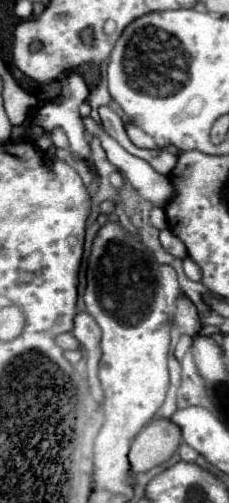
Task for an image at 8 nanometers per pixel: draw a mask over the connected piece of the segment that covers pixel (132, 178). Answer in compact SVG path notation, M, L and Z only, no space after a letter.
M102 127L96 131L96 135L100 137L110 163L132 183L132 187L146 201L156 207L164 207L174 197L174 187L166 175L154 171L154 167L150 167L150 163L146 163L144 159L130 155L112 137L108 137Z

